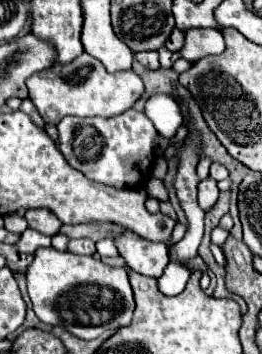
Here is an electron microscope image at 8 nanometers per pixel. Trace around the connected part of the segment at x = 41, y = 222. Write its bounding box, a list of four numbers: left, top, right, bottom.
[26,207,62,237]

